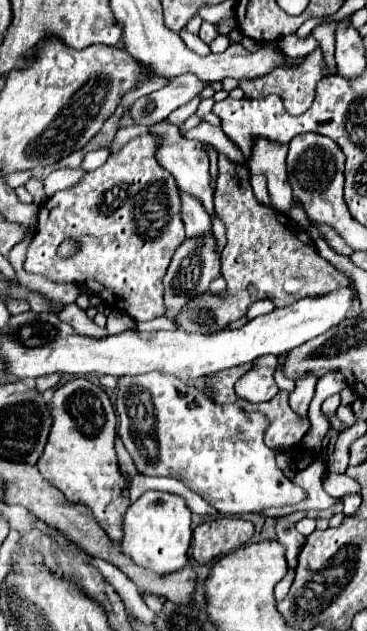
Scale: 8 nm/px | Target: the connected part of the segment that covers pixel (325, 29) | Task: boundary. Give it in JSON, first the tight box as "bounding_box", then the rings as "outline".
{"bounding_box":[311,21,341,75],"outline":[[[325,21],[325,23],[317,25],[317,27],[311,31],[311,35],[317,39],[319,47],[323,49],[325,60],[329,61],[325,62],[325,64],[327,65],[327,70],[330,75],[336,74],[336,63],[334,58],[335,31],[337,31],[339,23],[341,23],[341,21],[329,21],[329,23]]]}

